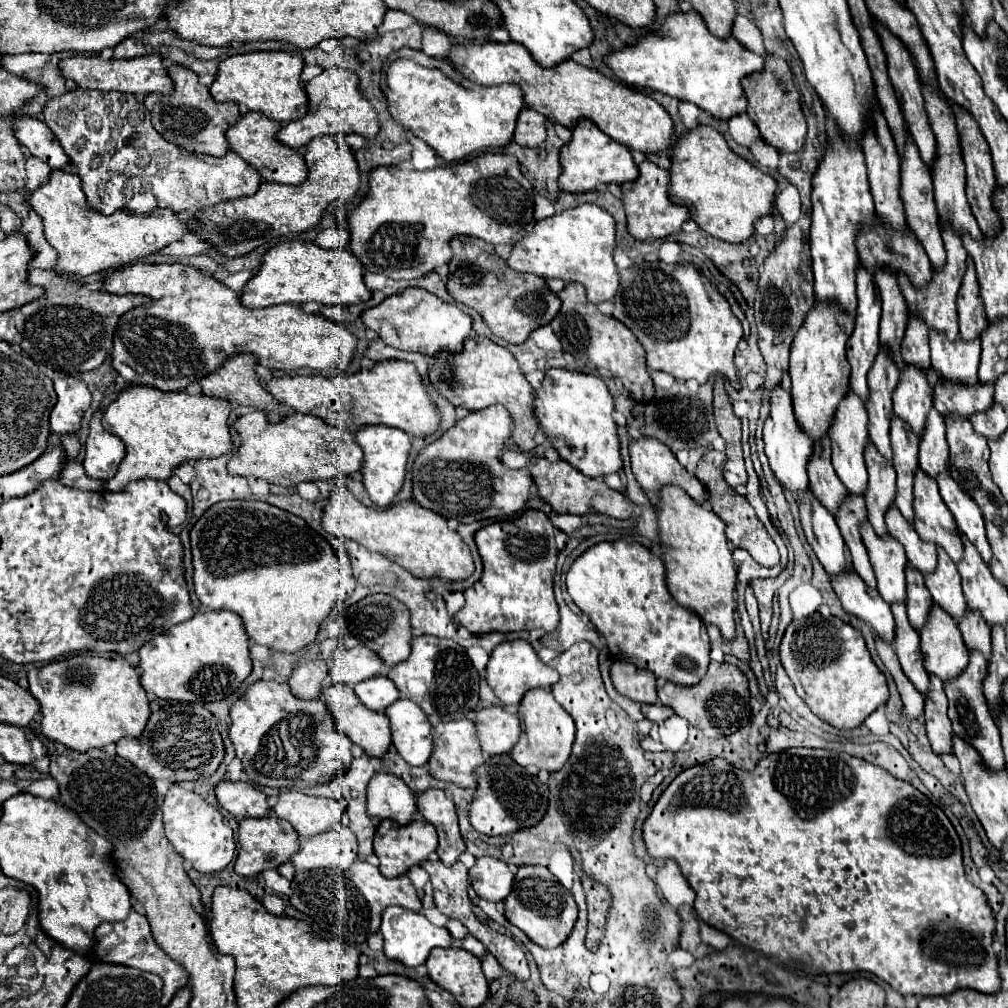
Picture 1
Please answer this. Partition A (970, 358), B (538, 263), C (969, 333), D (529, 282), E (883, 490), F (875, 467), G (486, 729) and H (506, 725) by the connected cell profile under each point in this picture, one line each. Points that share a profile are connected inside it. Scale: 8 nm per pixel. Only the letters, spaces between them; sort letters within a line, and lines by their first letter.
A
B
C
D
E F
G H

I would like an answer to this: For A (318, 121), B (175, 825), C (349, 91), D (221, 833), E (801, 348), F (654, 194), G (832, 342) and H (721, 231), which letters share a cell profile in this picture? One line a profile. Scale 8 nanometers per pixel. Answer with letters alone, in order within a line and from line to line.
A C
B D
E G
F
H

